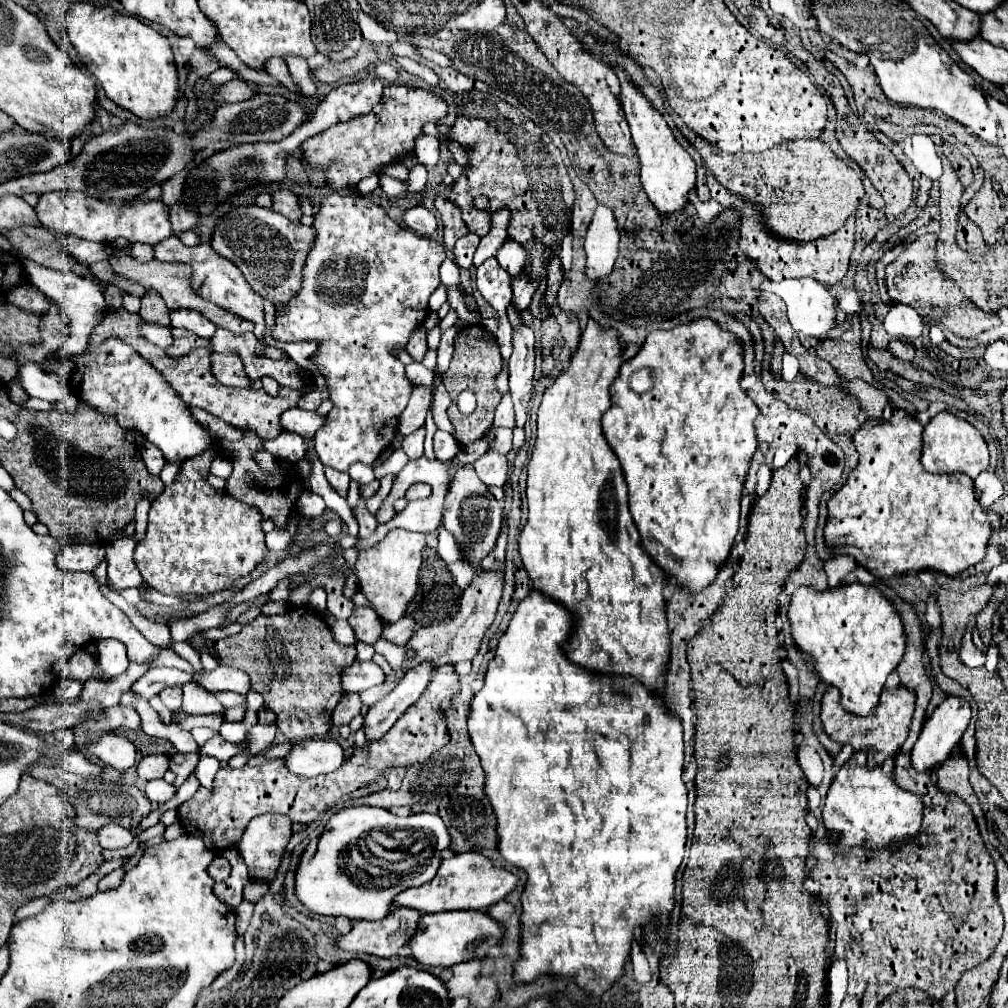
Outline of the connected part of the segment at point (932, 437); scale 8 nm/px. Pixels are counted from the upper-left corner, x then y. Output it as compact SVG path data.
M949 411L937 413L923 431L923 455L921 463L931 473L967 473L975 479L981 471L989 467L989 449L985 437L965 419L951 415Z

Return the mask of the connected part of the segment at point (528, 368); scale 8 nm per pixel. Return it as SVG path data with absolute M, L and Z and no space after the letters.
M521 323L513 329L513 353L509 359L509 391L515 405L517 427L523 427L527 421L527 405L531 401L531 387L535 375L535 335Z

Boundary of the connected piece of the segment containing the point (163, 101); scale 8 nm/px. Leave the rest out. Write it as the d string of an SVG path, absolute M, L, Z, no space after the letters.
M73 3L61 17L59 25L67 31L79 59L83 59L83 65L97 77L105 95L113 103L143 119L155 119L173 109L179 99L177 67L165 35L133 15L91 3Z

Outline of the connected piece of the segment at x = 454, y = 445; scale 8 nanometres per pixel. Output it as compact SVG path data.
M437 430L433 437L434 453L437 459L449 461L453 459L459 451L459 445L451 434L443 430Z

